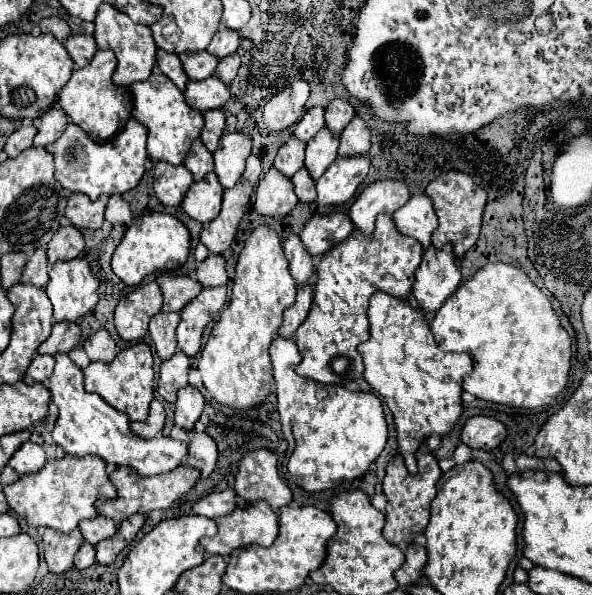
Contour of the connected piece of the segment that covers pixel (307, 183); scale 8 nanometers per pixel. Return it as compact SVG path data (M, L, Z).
M303 167L303 171L293 175L293 187L295 187L295 195L299 199L299 203L315 203L317 201L317 191L315 191L315 181L307 175L307 169Z

